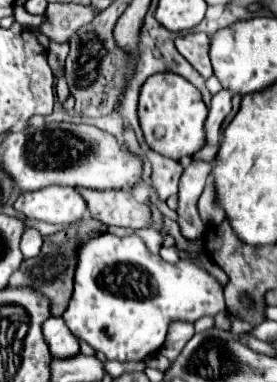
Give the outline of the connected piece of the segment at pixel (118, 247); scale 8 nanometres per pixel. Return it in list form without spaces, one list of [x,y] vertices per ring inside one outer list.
[[[104,234],[100,238],[94,238],[94,240],[88,240],[86,244],[82,244],[80,252],[78,252],[78,268],[76,268],[76,276],[74,276],[74,294],[70,298],[70,304],[68,304],[68,310],[62,314],[64,322],[68,324],[70,332],[86,342],[88,346],[92,346],[96,352],[102,352],[108,360],[118,360],[118,362],[128,362],[128,360],[144,360],[146,356],[158,352],[166,340],[166,334],[168,334],[168,328],[170,328],[170,322],[174,320],[182,320],[182,322],[196,322],[198,318],[204,318],[204,316],[216,316],[218,312],[224,310],[224,296],[222,296],[222,284],[210,274],[206,272],[200,264],[198,264],[198,258],[204,254],[204,250],[198,250],[198,252],[188,252],[188,258],[186,260],[178,260],[176,264],[170,264],[166,260],[160,258],[160,254],[152,254],[144,240],[136,234],[130,234],[130,236],[114,236],[114,234]]]

